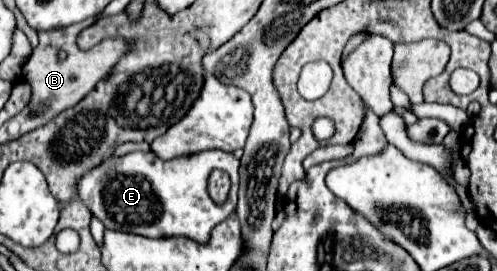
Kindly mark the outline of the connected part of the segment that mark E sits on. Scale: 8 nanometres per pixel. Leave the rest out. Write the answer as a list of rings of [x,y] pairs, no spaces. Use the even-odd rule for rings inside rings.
[[[209,150],[167,162],[153,152],[131,152],[123,158],[107,158],[87,172],[79,180],[77,192],[91,214],[95,214],[109,230],[149,238],[187,236],[199,244],[207,244],[213,226],[235,212],[239,188],[237,168],[239,160],[223,150]],[[215,168],[231,176],[231,192],[225,206],[217,206],[207,194],[207,178]]]

